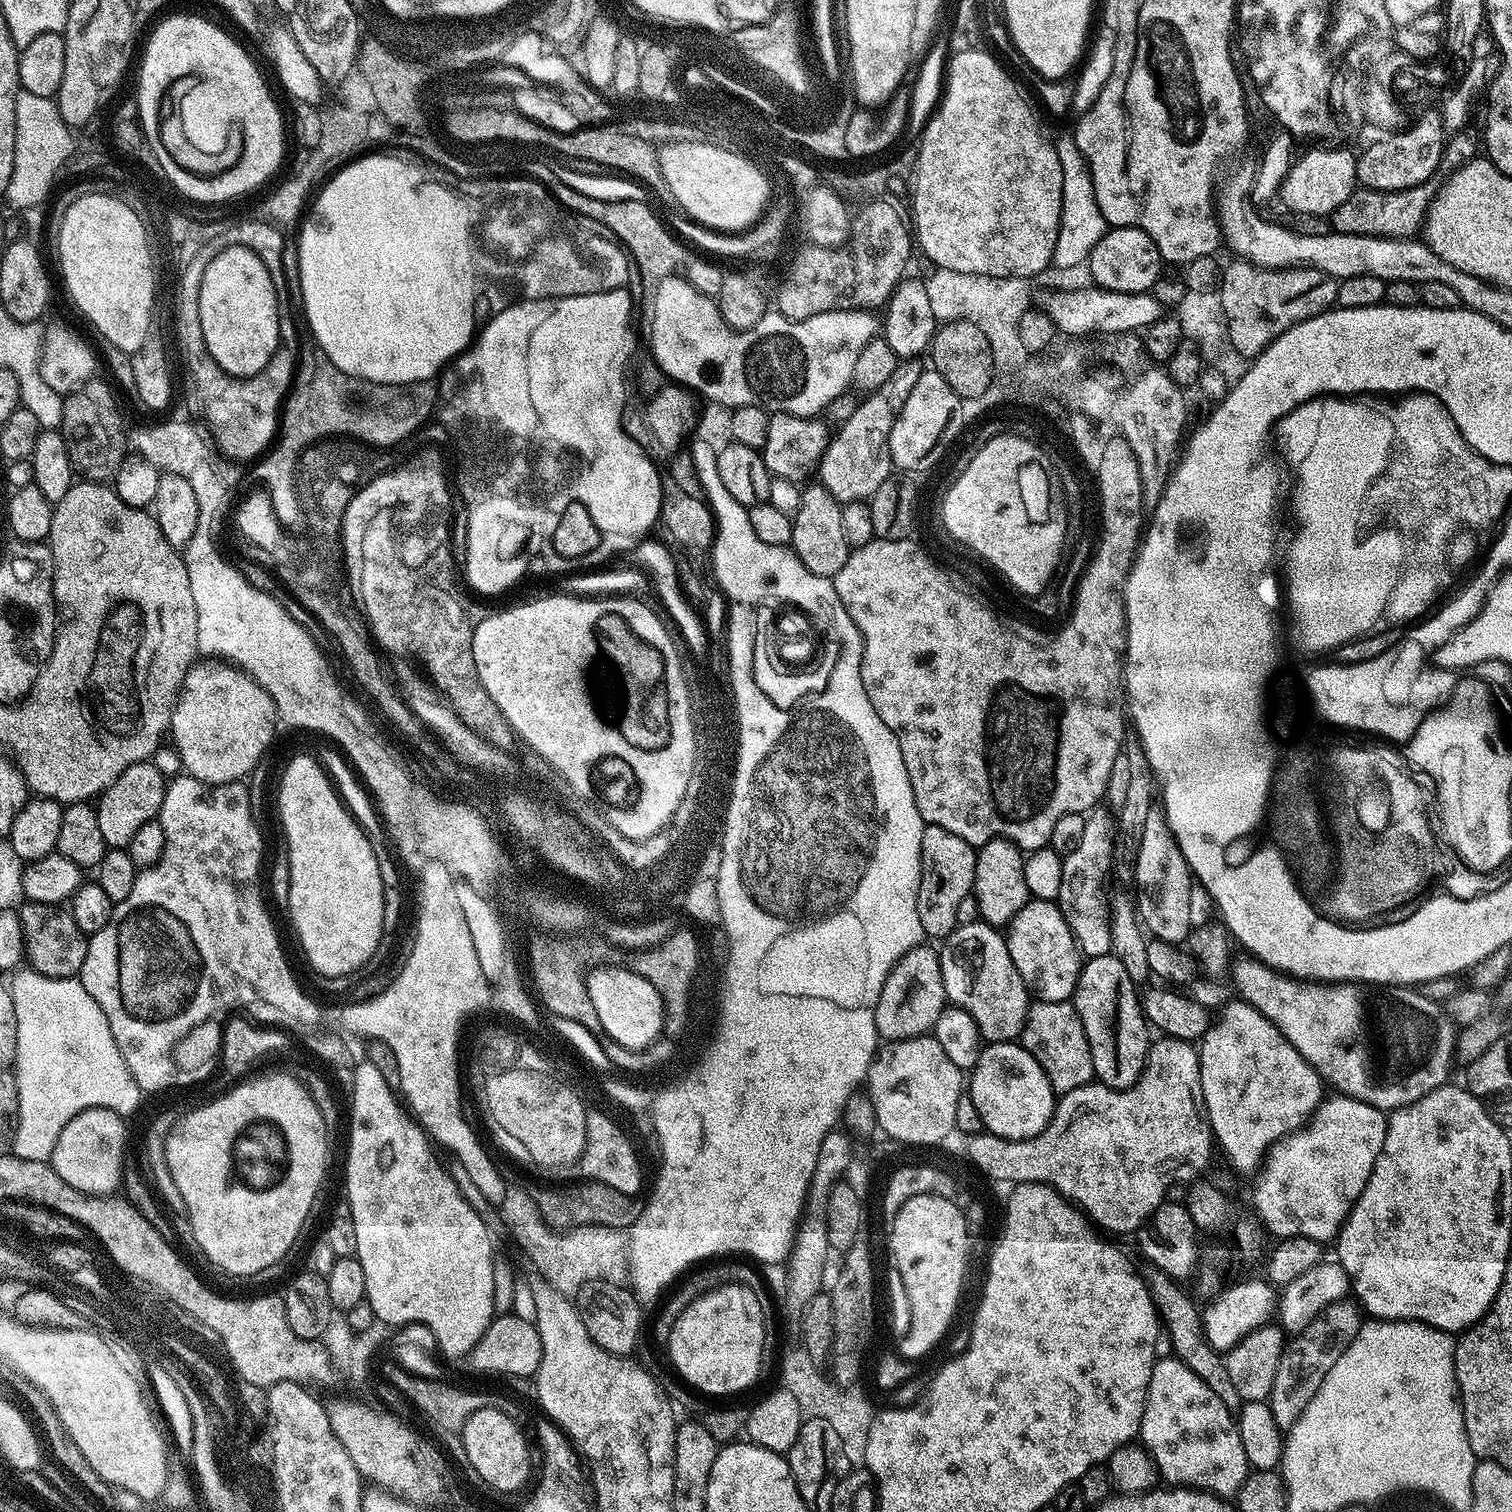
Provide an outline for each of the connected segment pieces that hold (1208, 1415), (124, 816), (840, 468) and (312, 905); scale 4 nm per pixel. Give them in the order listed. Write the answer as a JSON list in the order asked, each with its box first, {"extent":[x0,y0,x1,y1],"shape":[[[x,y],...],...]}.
[{"extent":[1138,1355,1248,1498],"shape":[[[1173,1355],[1157,1359],[1152,1367],[1138,1440],[1152,1455],[1156,1469],[1160,1471],[1160,1480],[1165,1485],[1198,1488],[1221,1498],[1230,1498],[1248,1483],[1248,1459],[1246,1450],[1242,1450],[1242,1438],[1238,1438],[1233,1409],[1226,1407],[1222,1398],[1218,1398],[1218,1394],[1214,1394],[1214,1390],[1210,1390],[1210,1386],[1206,1386],[1206,1382],[1198,1378],[1194,1370],[1190,1370],[1190,1366],[1186,1366]]]},{"extent":[94,760,166,849],"shape":[[[143,760],[134,766],[126,766],[126,770],[114,778],[110,787],[100,793],[94,807],[98,814],[98,827],[102,829],[102,838],[109,848],[127,849],[130,838],[134,838],[137,830],[146,826],[146,822],[159,817],[165,787],[166,777],[151,762]]]},{"extent":[818,359,926,505],"shape":[[[901,359],[894,374],[890,374],[890,378],[886,378],[886,382],[878,386],[878,390],[867,393],[861,399],[858,410],[854,410],[854,414],[850,414],[850,418],[846,418],[844,423],[835,429],[818,465],[818,482],[826,490],[830,490],[830,494],[834,494],[834,498],[839,500],[841,505],[852,500],[867,501],[878,490],[878,486],[882,486],[882,482],[886,482],[886,478],[893,475],[894,465],[888,445],[890,430],[894,430],[894,422],[902,406],[906,406],[906,398],[910,395],[910,390],[914,390],[914,382],[918,382],[918,378],[922,378],[925,371],[926,364],[923,359]]]},{"extent":[280,756,386,976],"shape":[[[296,756],[284,768],[280,776],[280,824],[284,827],[284,840],[288,843],[288,864],[286,863],[286,901],[288,912],[292,915],[292,928],[300,939],[300,948],[308,959],[308,964],[316,972],[324,976],[348,976],[356,972],[364,963],[368,964],[373,959],[377,949],[381,947],[383,932],[384,890],[386,881],[380,877],[380,864],[376,861],[376,852],[372,849],[370,841],[364,837],[364,832],[359,823],[345,807],[344,802],[337,795],[337,790],[326,771],[325,765],[320,765],[312,756]]]}]

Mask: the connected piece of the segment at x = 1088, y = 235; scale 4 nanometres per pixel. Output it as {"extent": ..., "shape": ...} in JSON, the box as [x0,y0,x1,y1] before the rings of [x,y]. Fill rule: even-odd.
{"extent":[1052,135,1110,266],"shape":[[[1075,135],[1055,137],[1058,162],[1062,162],[1062,214],[1058,242],[1054,242],[1052,264],[1073,266],[1087,261],[1089,254],[1108,231],[1110,225],[1102,218],[1098,202],[1094,198],[1094,182],[1082,150],[1078,150]]]}

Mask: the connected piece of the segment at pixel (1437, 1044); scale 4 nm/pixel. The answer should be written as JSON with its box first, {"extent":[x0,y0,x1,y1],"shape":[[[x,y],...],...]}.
{"extent":[1230,954,1458,1110],"shape":[[[1244,954],[1241,955],[1241,960],[1238,959],[1231,965],[1230,968],[1230,977],[1232,976],[1232,984],[1237,988],[1239,999],[1245,1000],[1247,1004],[1250,1006],[1254,1006],[1254,1010],[1258,1010],[1261,1014],[1266,1017],[1269,1022],[1272,1023],[1273,1026],[1278,1029],[1282,1033],[1286,1039],[1290,1042],[1290,1046],[1294,1046],[1294,1050],[1298,1050],[1298,1054],[1302,1054],[1302,1058],[1306,1058],[1306,1062],[1310,1065],[1310,1067],[1317,1072],[1320,1076],[1321,1081],[1325,1085],[1328,1084],[1332,1087],[1332,1090],[1335,1090],[1341,1096],[1349,1096],[1350,1098],[1354,1098],[1358,1102],[1366,1102],[1370,1106],[1374,1106],[1375,1108],[1379,1108],[1381,1110],[1395,1110],[1398,1108],[1405,1108],[1406,1106],[1410,1106],[1414,1102],[1418,1102],[1418,1098],[1422,1098],[1426,1094],[1430,1094],[1435,1088],[1442,1088],[1445,1084],[1449,1083],[1450,1076],[1448,1076],[1448,1071],[1451,1068],[1454,1068],[1454,1057],[1456,1054],[1456,1038],[1458,1035],[1457,1029],[1454,1027],[1451,1020],[1449,1020],[1448,1016],[1444,1013],[1443,1007],[1439,1003],[1434,1001],[1430,1001],[1428,998],[1424,998],[1422,993],[1419,990],[1413,990],[1408,986],[1376,986],[1372,987],[1367,984],[1361,984],[1359,982],[1321,982],[1318,980],[1297,980],[1295,976],[1289,976],[1286,972],[1277,972],[1275,968],[1271,968],[1268,964],[1264,964],[1261,960],[1257,960],[1253,958],[1251,955]]]}

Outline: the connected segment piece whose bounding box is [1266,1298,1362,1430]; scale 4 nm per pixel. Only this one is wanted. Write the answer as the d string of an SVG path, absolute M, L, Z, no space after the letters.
M1343 1298L1326 1306L1309 1322L1307 1328L1300 1330L1285 1343L1284 1353L1278 1362L1278 1374L1274 1374L1274 1386L1270 1386L1266 1401L1270 1410L1274 1410L1274 1419L1280 1428L1291 1428L1302 1410L1310 1406L1314 1394L1318 1394L1322 1386L1324 1376L1330 1374L1330 1366L1334 1366L1346 1346L1354 1342L1361 1323L1361 1309L1351 1299Z

